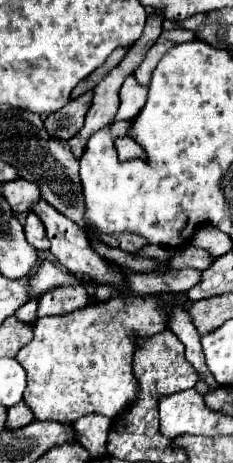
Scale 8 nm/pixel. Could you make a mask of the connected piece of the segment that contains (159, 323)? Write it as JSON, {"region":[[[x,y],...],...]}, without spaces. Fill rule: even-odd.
{"region":[[[164,294],[164,296],[114,296],[106,302],[76,310],[66,316],[44,316],[34,322],[34,338],[18,354],[16,360],[26,370],[26,390],[24,400],[34,412],[36,420],[56,420],[68,424],[84,414],[102,414],[114,418],[132,402],[136,394],[136,378],[132,378],[132,354],[136,350],[136,336],[152,336],[166,328],[168,304],[186,304],[184,294]]]}

